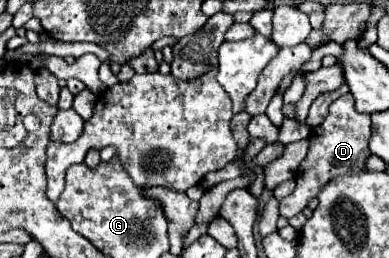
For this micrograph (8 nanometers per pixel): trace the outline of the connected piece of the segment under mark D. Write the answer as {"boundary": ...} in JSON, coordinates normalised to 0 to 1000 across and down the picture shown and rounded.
{"boundary":[[[887,364],[877,380],[866,380],[851,411],[846,411],[846,442],[830,465],[830,481],[820,496],[810,496],[810,512],[799,512],[794,527],[794,597],[784,605],[784,620],[769,643],[769,667],[758,682],[763,721],[758,736],[733,760],[717,783],[717,822],[733,845],[753,845],[763,837],[794,783],[794,767],[815,760],[815,736],[841,713],[851,690],[877,682],[877,674],[907,674],[923,659],[938,659],[938,620],[954,597],[943,574],[954,527],[954,465],[949,442],[923,442],[913,426],[913,395],[902,364]]]}

